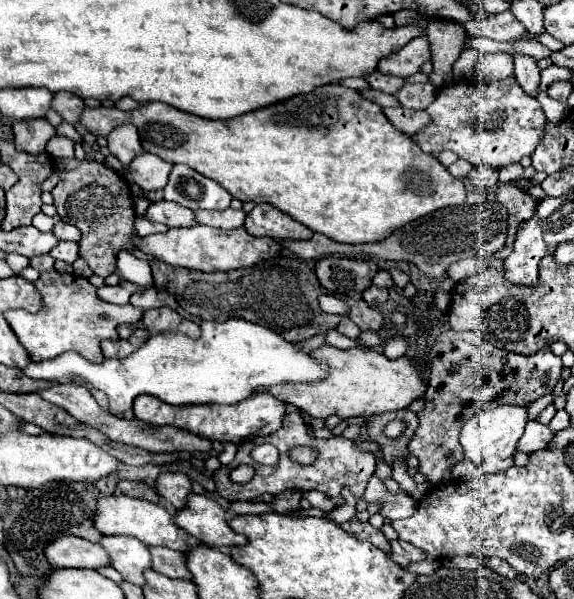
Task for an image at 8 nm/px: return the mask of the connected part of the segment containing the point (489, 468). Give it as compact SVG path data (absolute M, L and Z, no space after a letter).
M497 406L493 410L483 410L475 414L461 432L461 446L465 458L477 464L483 472L505 472L513 466L513 456L517 452L519 436L527 424L527 406Z

